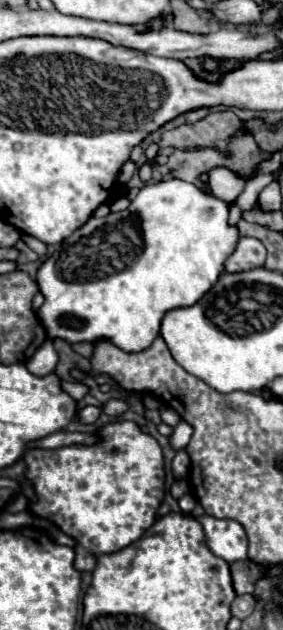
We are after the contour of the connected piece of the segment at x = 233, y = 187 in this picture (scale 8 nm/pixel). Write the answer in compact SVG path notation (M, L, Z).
M214 167L210 169L210 189L212 195L224 203L234 203L236 197L246 187L246 177L238 175L236 171L228 167Z

